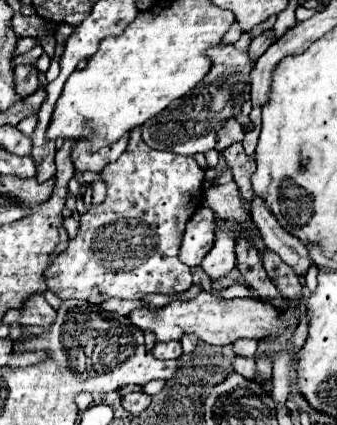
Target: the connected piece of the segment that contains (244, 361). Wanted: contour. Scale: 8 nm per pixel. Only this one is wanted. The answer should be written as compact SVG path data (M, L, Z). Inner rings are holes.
M236 356L233 362L233 368L246 379L252 379L257 375L255 361L251 358Z

